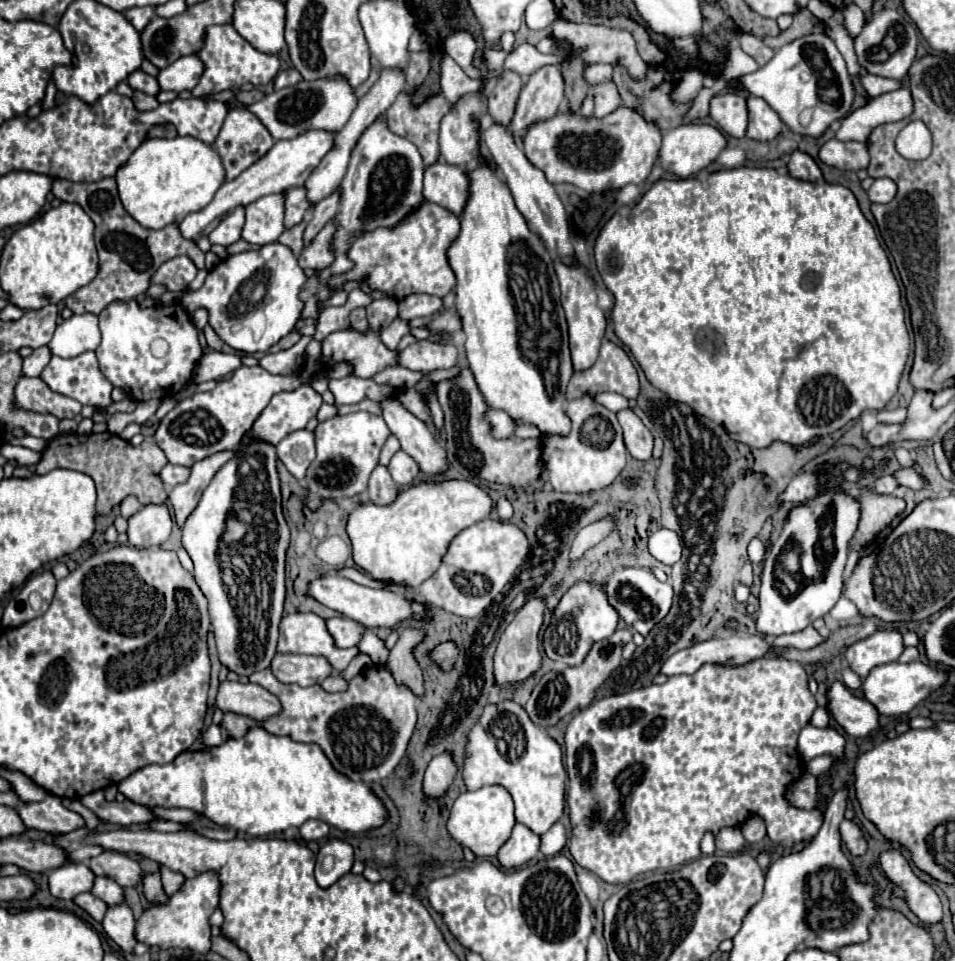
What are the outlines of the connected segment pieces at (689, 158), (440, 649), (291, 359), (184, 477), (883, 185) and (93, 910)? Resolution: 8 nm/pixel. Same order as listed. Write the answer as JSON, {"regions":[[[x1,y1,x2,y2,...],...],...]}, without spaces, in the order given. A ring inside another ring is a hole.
{"regions":[[[688,123,688,125,680,125,670,129,664,137,662,137,662,147,658,153,658,163,664,171,674,173,676,177,692,177,694,173,698,173,700,169,708,167,718,155,720,151,726,147,726,139,724,135,706,123]],[[450,641,438,645,438,647,430,653,430,657,432,657,434,661,438,661,440,667,446,667,446,669,450,669,450,667,454,665,454,655,458,655,458,649,456,649,454,643,450,643]],[[302,337,292,349,268,353,260,359,260,365,272,375,290,375,290,373,294,373,294,369,302,361,302,353,304,353,304,347,308,341,310,341,310,337]],[[168,463,168,465,162,469,160,477,162,477,164,485,166,485,168,489,172,489,174,485,180,485,180,483,186,483,186,481,188,481,190,469,188,469,188,467,178,467,178,465]],[[888,177,876,179,868,191,868,197,872,203,890,203,896,195,896,183]],[[80,893,80,895,76,895,74,897,74,903,78,905,78,907,82,907,92,919,96,919,96,921,102,921,102,917,104,917,104,913,106,913,106,903,102,903,102,899,98,899,98,897,94,897,92,893]]]}

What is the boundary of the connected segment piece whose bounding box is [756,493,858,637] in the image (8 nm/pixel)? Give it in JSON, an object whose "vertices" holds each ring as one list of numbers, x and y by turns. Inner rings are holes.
{"vertices":[[820,493,816,497,816,507,794,507,788,515,788,521,780,533,780,537,774,541,774,545,766,551,766,565,764,565,764,573,762,573,762,587,760,587,760,609,758,609,758,619,756,619,756,629,758,633,762,633,764,637,778,637,784,633,794,633,800,631,802,627,812,625,814,619,824,617,840,599,842,593,842,571,846,565,846,557,848,557,848,541,852,539,856,525,858,525,858,503,856,499,852,499,848,493],[792,541,794,545,798,545,800,549,800,577,802,583,798,585,796,593,784,595,782,591,776,589,776,581,774,581,774,565,776,559,780,555,780,551,786,547,786,543]]}

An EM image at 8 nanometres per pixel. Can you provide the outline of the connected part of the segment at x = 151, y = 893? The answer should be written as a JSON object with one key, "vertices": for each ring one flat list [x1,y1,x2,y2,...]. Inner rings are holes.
{"vertices":[[144,873,144,881,142,881,142,887,144,887,144,897,148,901,158,901,158,903,164,903,166,901,166,893,162,889,162,883,158,881,160,879,160,873]]}

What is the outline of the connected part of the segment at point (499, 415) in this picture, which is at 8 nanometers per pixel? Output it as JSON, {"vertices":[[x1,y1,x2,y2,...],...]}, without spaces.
{"vertices":[[488,407,482,417,484,417,484,421,490,425,490,433,492,433,494,439,508,439,508,437,514,437,517,425,504,411,498,411,498,409]]}

